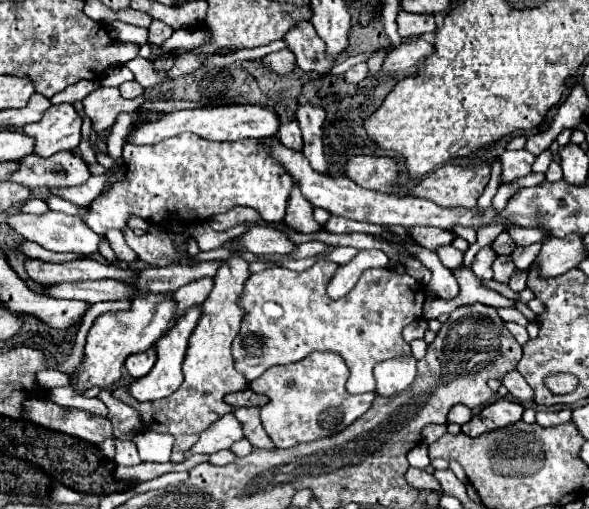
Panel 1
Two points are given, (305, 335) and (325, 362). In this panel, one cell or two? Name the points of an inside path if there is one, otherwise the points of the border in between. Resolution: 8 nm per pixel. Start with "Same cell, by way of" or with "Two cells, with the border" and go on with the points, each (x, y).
Two cells, with the border (278, 365), (297, 363), (315, 352), (334, 352), (348, 366), (349, 379), (347, 380), (346, 387), (351, 393)

